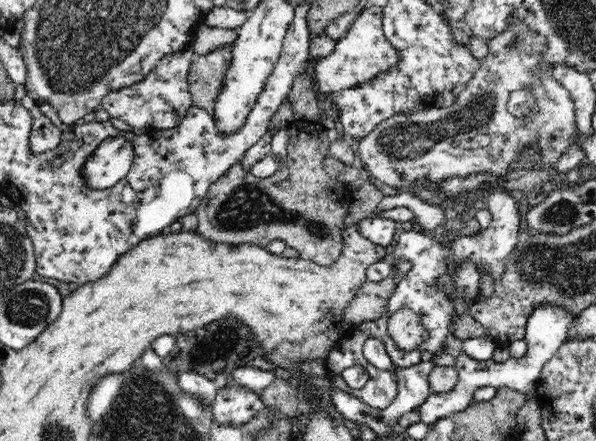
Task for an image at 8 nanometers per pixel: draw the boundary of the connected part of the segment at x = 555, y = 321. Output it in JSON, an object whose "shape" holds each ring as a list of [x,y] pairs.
{"shape":[[[542,305],[528,319],[524,337],[527,342],[527,353],[521,359],[510,357],[504,362],[496,362],[492,359],[476,361],[470,354],[465,352],[460,354],[454,366],[459,374],[456,386],[447,393],[431,394],[424,404],[419,405],[421,422],[434,425],[450,414],[466,410],[474,403],[474,393],[480,387],[494,387],[497,391],[500,388],[508,388],[520,394],[532,394],[535,392],[536,383],[540,379],[544,365],[554,357],[560,345],[564,343],[567,330],[573,322],[570,315],[567,315],[562,308]]]}

